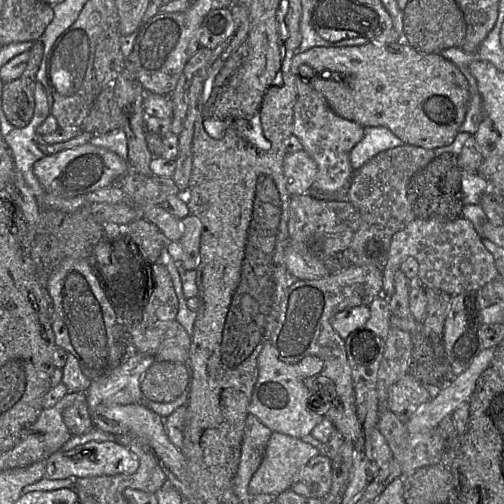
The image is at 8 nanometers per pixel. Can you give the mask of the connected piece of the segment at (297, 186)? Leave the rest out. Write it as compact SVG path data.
M303 150L288 153L283 160L283 171L290 196L301 195L311 191L317 175L317 164Z

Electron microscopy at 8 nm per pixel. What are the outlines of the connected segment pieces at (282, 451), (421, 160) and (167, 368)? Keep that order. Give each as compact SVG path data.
M273 432L263 460L249 483L254 495L279 495L290 488L295 474L319 451L299 438Z
M403 144L377 154L358 170L355 170L346 199L358 210L360 214L360 224L353 236L350 246L343 251L343 253L346 253L349 264L374 265L379 268L385 266L392 236L405 228L416 218L407 196L409 183L412 177L434 158L435 154L432 149Z
M154 361L141 377L144 398L153 402L171 402L188 390L191 371L188 363Z

